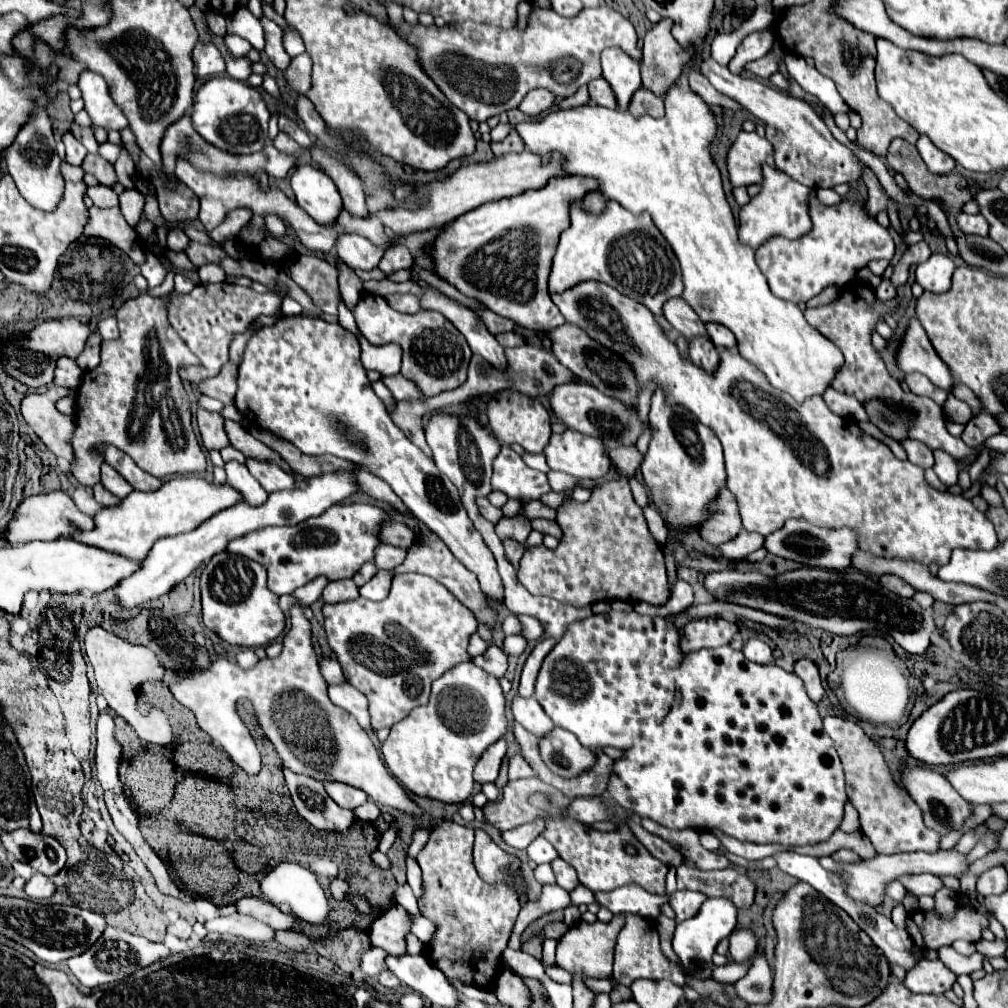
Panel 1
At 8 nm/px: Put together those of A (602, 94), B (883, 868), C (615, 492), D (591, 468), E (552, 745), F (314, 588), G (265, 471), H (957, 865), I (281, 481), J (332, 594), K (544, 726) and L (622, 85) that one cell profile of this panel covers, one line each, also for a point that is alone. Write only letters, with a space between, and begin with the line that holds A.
A
B H
C
D
E
F
G I
J
K
L

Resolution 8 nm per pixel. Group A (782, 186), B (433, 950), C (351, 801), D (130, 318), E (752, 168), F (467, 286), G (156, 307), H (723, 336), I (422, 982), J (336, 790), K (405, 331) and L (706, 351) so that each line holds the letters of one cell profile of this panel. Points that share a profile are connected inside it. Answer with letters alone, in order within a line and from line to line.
A
B
C J
D G
E
F
H
I
K
L

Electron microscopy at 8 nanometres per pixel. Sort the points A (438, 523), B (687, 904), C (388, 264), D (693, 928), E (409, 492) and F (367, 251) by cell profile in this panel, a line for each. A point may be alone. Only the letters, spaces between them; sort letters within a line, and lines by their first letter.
A E
B
C
D
F

